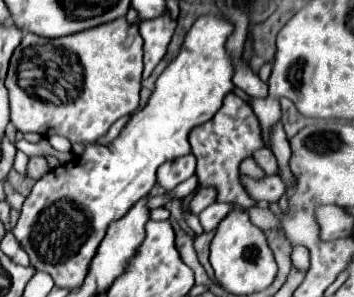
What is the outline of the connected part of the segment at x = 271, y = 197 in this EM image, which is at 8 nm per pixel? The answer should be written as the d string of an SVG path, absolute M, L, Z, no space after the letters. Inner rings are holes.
M240 174L240 184L244 186L244 190L248 192L250 198L258 200L266 200L268 204L278 204L278 200L282 198L286 186L282 184L280 176L266 176L264 180L252 180L246 174Z

